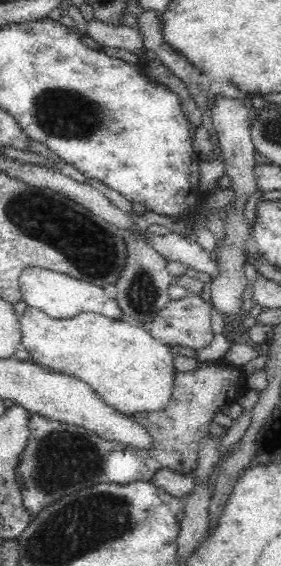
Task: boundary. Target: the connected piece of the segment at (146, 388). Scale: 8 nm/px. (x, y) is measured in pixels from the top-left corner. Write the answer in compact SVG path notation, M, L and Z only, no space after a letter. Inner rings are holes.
M27 307L19 319L19 346L30 352L30 361L82 380L120 414L131 418L145 412L163 412L169 406L177 374L173 365L175 356L167 345L153 338L147 328L94 312L67 320L53 319L31 307Z

